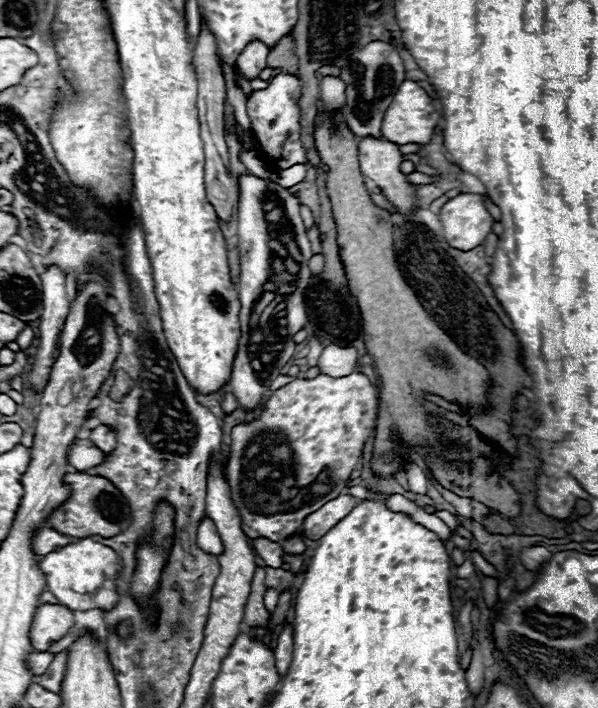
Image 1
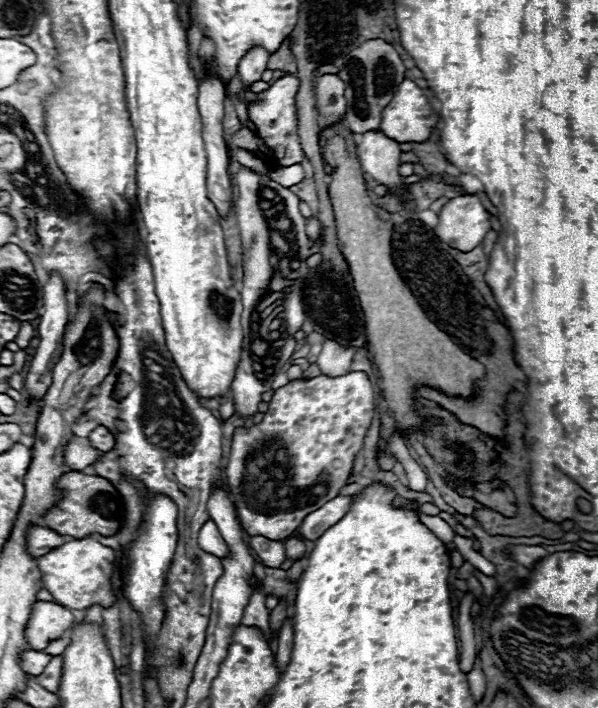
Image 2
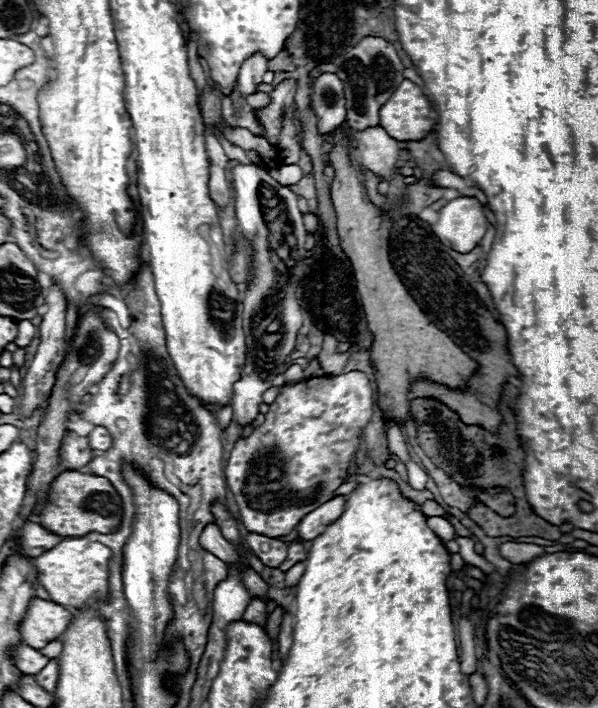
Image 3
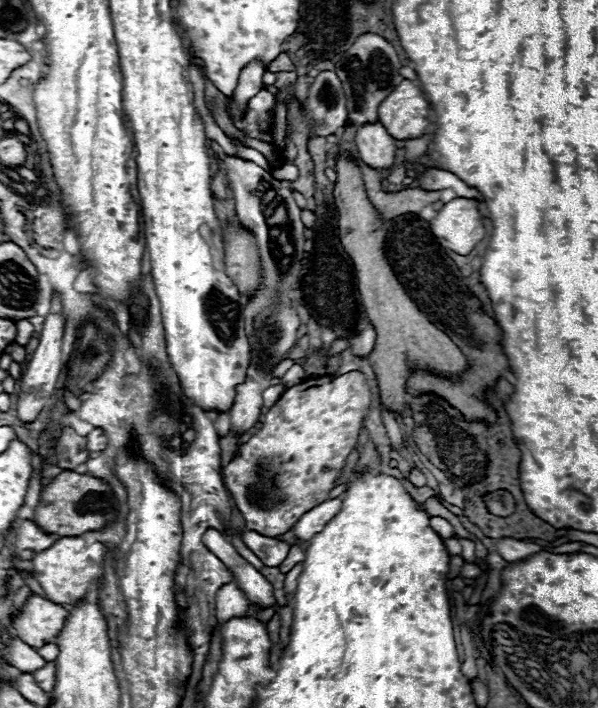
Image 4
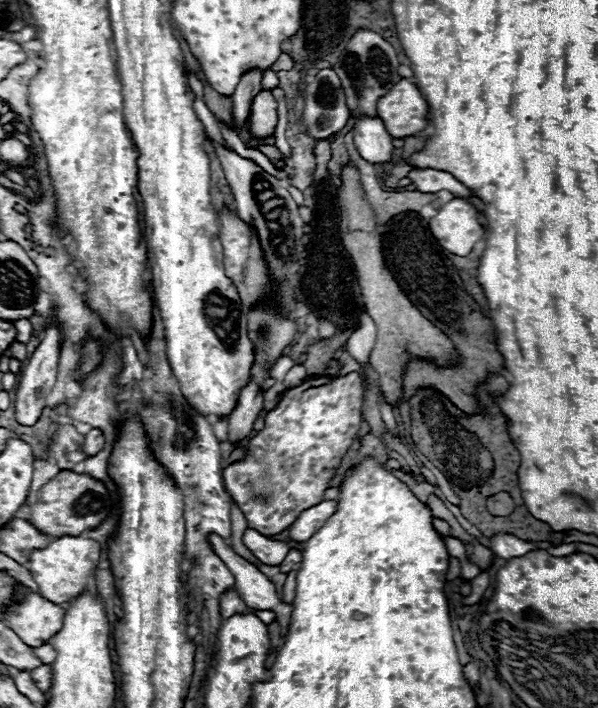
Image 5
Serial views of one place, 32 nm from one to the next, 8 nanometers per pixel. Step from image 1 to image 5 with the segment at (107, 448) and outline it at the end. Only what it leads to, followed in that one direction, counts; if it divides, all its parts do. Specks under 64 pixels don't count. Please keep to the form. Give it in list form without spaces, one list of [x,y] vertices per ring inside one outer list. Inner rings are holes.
[[[94,428],[94,430],[90,430],[90,432],[84,436],[84,446],[82,446],[82,450],[84,450],[88,456],[94,456],[94,454],[98,454],[98,452],[104,448],[104,444],[106,444],[106,440],[104,440],[102,432]]]

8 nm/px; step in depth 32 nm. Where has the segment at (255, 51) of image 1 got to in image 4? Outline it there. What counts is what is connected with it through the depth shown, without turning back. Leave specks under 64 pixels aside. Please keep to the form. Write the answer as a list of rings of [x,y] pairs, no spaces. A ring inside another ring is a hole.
[[[250,62],[240,72],[240,80],[238,80],[238,86],[234,90],[234,102],[236,102],[238,110],[240,110],[240,114],[244,112],[248,100],[262,90],[262,76],[264,76],[264,72],[266,72],[266,68],[260,62]]]

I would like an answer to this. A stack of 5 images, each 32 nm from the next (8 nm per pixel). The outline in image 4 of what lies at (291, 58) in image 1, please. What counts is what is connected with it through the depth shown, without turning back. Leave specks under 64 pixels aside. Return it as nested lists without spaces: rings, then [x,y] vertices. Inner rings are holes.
[[[282,52],[274,62],[270,62],[270,64],[268,64],[268,70],[270,70],[270,72],[280,72],[280,70],[290,72],[290,70],[294,70],[294,64],[292,64],[290,56],[288,56],[286,52]]]

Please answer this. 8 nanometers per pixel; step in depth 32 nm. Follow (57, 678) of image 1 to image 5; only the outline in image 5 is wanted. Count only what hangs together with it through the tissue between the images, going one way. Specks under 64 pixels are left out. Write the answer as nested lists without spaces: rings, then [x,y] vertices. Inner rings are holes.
[[[43,664],[36,670],[31,670],[30,675],[32,680],[36,682],[36,686],[42,690],[42,692],[48,692],[52,685],[52,667],[51,664]]]

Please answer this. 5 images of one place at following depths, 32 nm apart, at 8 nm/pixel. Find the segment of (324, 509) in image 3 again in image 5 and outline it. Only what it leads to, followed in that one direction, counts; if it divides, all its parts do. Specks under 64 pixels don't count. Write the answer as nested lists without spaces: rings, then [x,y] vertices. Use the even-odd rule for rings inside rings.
[[[324,500],[314,508],[302,512],[298,520],[288,528],[290,540],[294,542],[310,540],[310,536],[314,536],[314,532],[318,532],[318,528],[334,514],[334,508],[336,508],[336,500]]]

